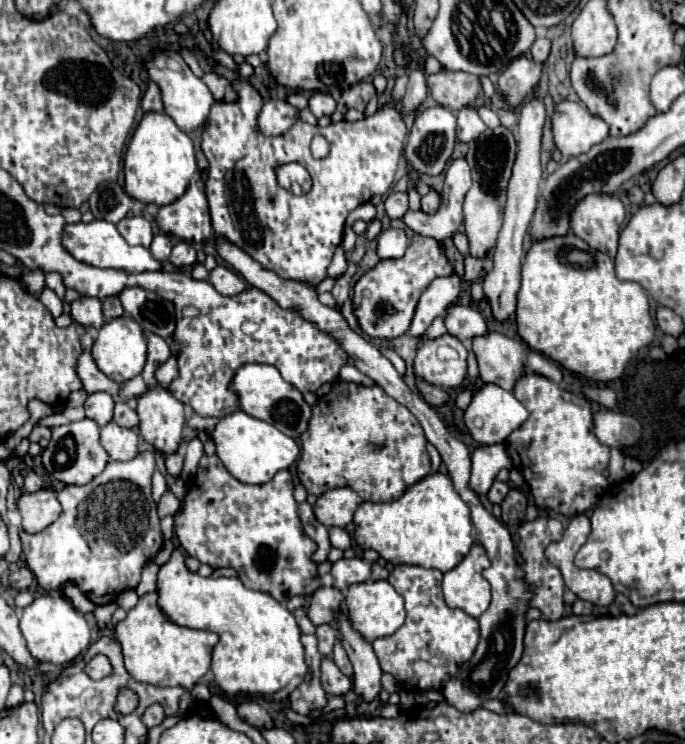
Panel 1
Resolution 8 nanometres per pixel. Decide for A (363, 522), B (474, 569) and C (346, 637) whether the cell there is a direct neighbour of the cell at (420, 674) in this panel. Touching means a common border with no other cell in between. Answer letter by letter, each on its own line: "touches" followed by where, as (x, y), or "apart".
A: touches (421, 566)
B: touches (449, 605)
C: touches (377, 658)

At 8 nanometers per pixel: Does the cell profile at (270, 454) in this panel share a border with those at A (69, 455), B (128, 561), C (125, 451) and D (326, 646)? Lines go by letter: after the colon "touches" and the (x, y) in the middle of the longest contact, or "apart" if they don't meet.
A: apart
B: apart
C: apart
D: apart

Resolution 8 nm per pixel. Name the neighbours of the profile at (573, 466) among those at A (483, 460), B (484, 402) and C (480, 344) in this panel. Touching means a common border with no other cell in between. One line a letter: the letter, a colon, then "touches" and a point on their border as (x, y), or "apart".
A: touches (508, 456)
B: touches (526, 418)
C: touches (518, 378)

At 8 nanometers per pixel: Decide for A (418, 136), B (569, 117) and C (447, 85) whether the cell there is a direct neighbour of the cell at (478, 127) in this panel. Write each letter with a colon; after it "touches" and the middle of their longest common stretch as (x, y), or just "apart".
A: touches (456, 127)
B: apart
C: touches (463, 107)

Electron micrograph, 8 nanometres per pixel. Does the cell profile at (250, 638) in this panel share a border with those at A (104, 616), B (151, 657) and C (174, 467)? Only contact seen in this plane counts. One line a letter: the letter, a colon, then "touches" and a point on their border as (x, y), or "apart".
A: apart
B: touches (188, 627)
C: apart

